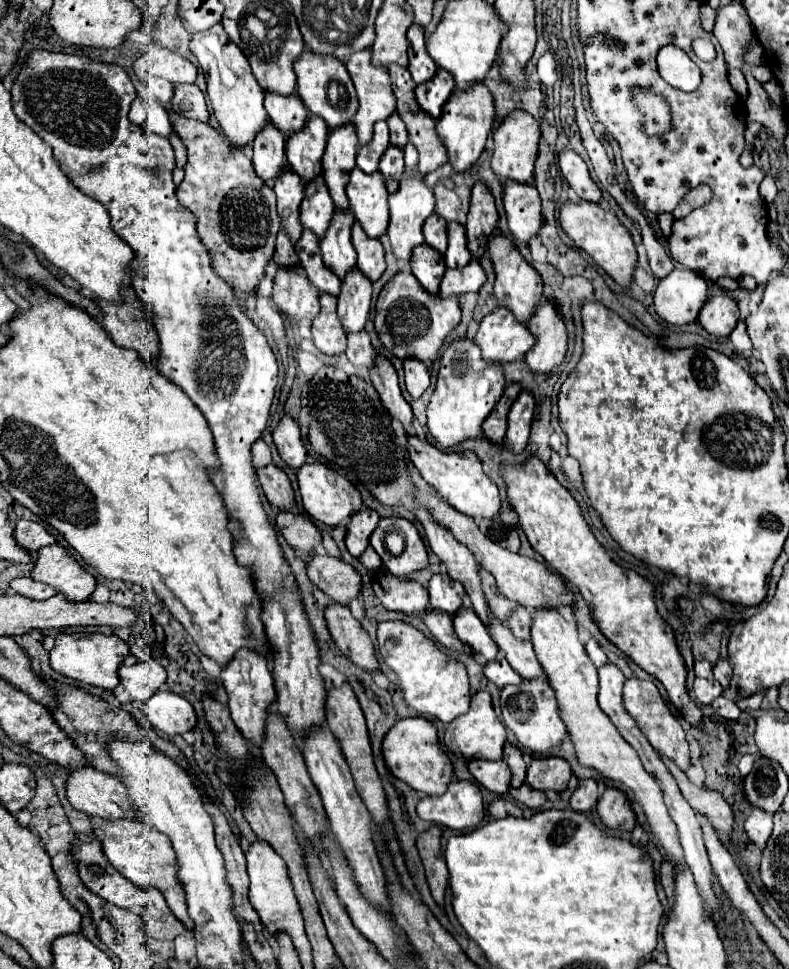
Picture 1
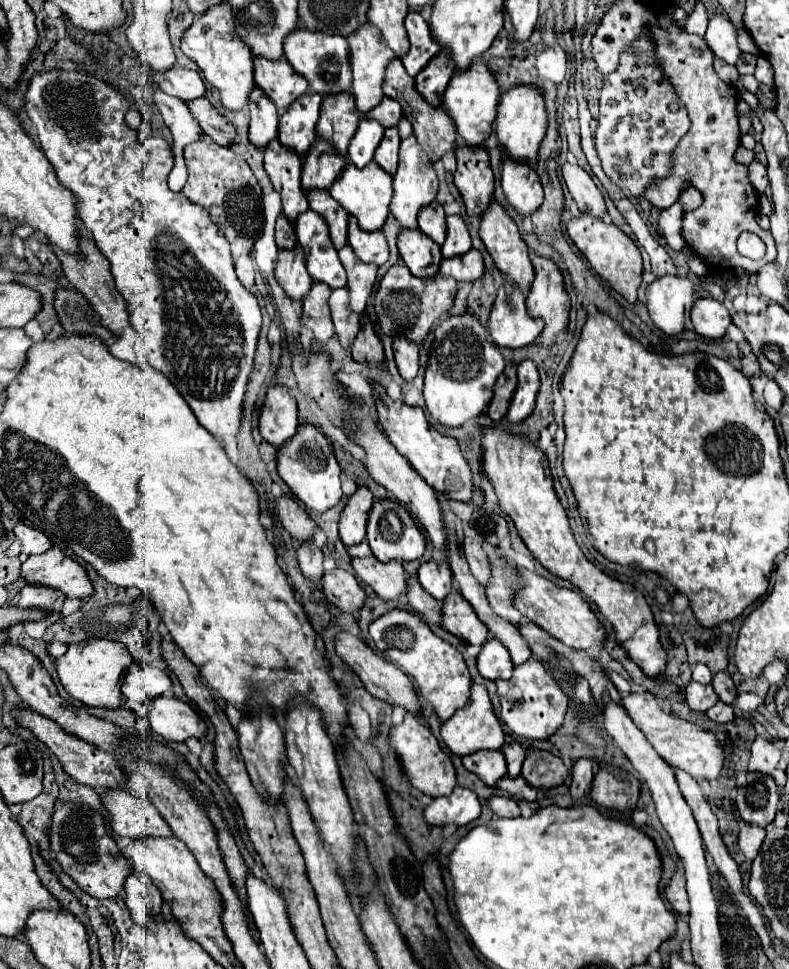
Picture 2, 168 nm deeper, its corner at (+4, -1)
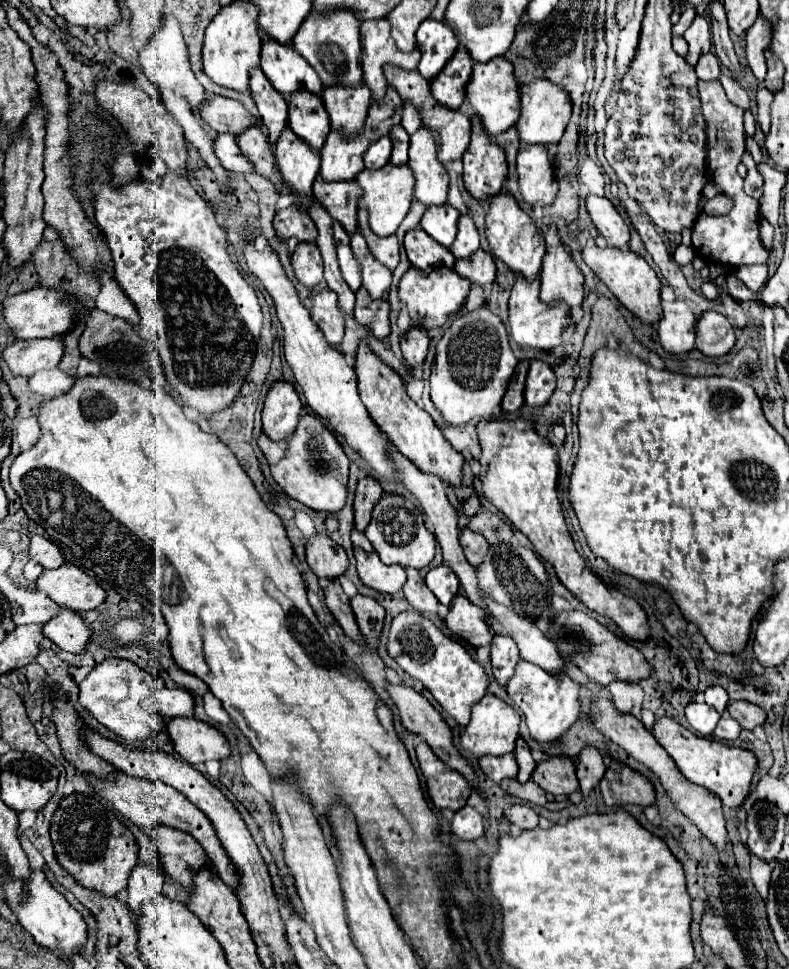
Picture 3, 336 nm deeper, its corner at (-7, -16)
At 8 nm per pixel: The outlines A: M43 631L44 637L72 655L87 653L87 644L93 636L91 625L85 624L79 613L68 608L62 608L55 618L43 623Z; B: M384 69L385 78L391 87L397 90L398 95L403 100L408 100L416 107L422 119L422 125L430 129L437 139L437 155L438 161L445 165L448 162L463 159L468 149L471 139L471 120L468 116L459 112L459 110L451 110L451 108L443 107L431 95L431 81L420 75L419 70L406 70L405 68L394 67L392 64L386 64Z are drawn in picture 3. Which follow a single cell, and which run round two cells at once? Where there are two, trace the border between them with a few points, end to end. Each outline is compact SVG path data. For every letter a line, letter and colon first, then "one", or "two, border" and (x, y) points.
A: one
B: one

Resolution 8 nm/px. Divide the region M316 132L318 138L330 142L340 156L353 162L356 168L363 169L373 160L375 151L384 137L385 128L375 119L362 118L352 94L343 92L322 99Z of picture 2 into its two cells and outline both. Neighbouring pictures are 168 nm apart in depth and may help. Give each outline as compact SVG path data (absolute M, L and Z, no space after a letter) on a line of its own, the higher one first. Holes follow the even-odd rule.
M350 92L331 94L321 102L316 127L318 138L330 142L339 155L347 159L349 143L361 119Z
M362 118L349 143L347 161L353 162L358 169L370 164L384 133L385 128L380 122L372 118Z

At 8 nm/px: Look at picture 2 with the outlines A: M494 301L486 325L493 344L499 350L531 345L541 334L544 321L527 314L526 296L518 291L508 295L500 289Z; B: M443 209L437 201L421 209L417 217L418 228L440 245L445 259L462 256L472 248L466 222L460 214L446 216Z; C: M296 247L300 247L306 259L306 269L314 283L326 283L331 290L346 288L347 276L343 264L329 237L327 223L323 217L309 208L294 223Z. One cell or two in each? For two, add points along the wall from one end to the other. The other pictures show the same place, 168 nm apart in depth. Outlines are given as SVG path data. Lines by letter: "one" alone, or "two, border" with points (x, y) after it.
A: one
B: two, border (446, 216), (446, 235), (441, 246)
C: one

